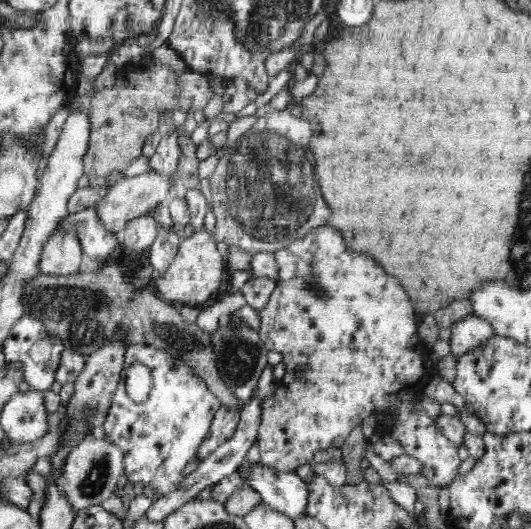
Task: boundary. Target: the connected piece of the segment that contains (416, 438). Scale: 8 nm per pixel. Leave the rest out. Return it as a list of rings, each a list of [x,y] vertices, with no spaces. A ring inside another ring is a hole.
[[[320,226],[312,233],[300,237],[299,240],[292,241],[292,245],[284,245],[284,249],[274,251],[274,257],[279,265],[279,274],[276,279],[276,287],[268,298],[268,303],[264,309],[258,310],[260,317],[260,341],[269,351],[282,354],[282,365],[284,365],[284,377],[278,381],[276,389],[269,396],[260,398],[260,423],[257,433],[256,445],[260,450],[259,464],[265,468],[274,469],[280,472],[294,472],[302,465],[308,465],[314,461],[314,455],[318,451],[330,449],[341,449],[346,443],[346,438],[366,417],[376,415],[378,419],[382,419],[382,423],[390,429],[390,439],[394,439],[396,443],[400,443],[402,451],[405,455],[410,455],[414,459],[420,461],[422,465],[421,473],[424,477],[434,485],[440,487],[448,487],[449,483],[456,477],[456,470],[460,465],[458,445],[454,444],[442,431],[436,420],[433,420],[426,414],[424,407],[420,407],[420,397],[430,379],[438,377],[437,365],[428,366],[427,358],[432,355],[431,349],[425,347],[422,339],[419,337],[418,324],[419,317],[415,314],[415,310],[410,304],[410,299],[404,288],[398,285],[398,281],[394,277],[388,277],[370,257],[362,257],[359,253],[352,253],[346,247],[342,239],[341,232],[332,226]]]

